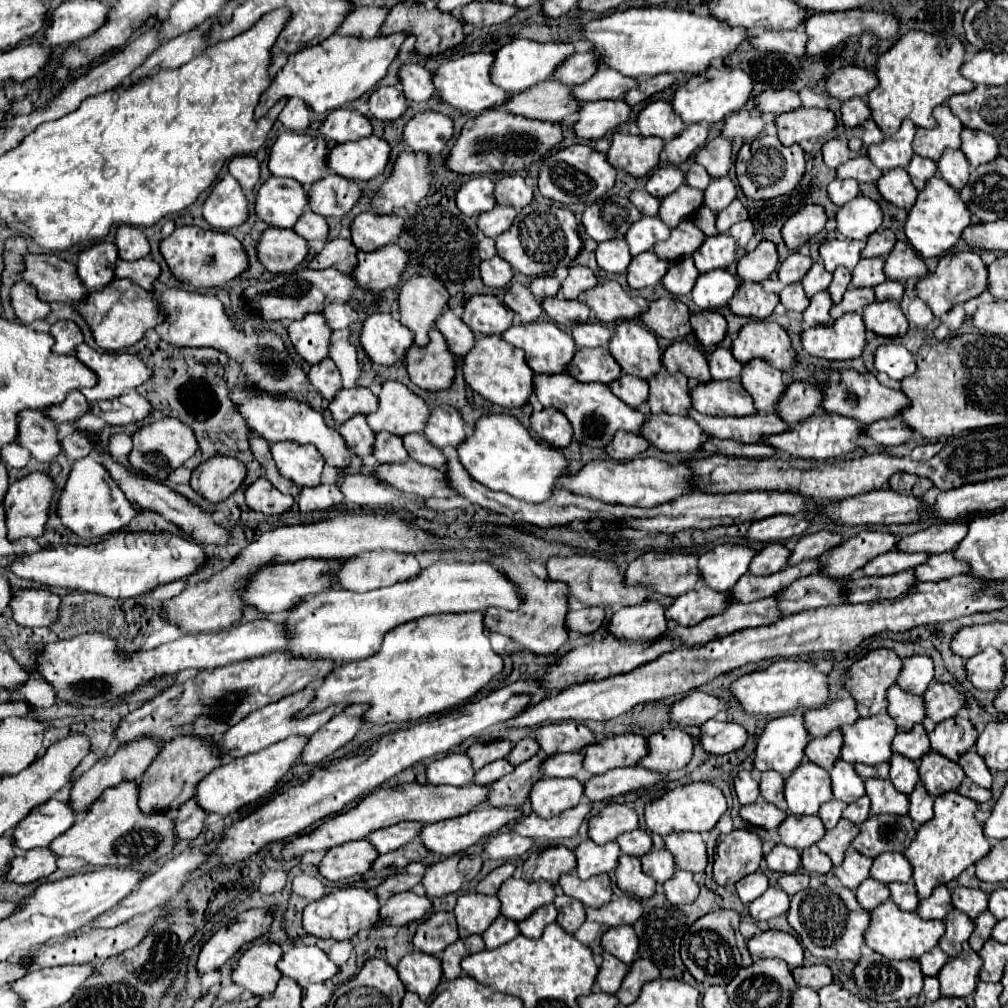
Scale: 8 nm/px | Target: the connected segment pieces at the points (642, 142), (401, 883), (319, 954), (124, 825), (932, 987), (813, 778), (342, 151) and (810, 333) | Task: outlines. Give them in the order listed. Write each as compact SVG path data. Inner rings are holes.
M613 132L611 148L607 150L607 160L615 170L625 170L627 174L639 178L657 168L661 146L663 140L655 136Z
M395 874L395 876L385 878L385 880L375 888L375 894L377 894L379 902L385 902L389 896L399 894L399 892L405 892L405 890L411 890L411 888L413 888L413 886L417 886L419 882L421 882L421 876Z
M305 944L285 950L281 960L277 962L277 970L283 976L293 978L301 988L311 982L325 982L339 972L339 968L327 958L323 950Z
M121 782L119 786L105 790L81 816L81 820L77 820L61 838L55 838L49 848L57 856L77 856L93 866L127 868L147 864L147 858L149 862L165 860L171 856L177 842L175 818L171 818L167 810L143 812L139 808L139 782ZM155 836L161 836L161 846L155 846Z
M927 976L925 980L923 980L923 996L925 996L925 1000L927 1002L935 1002L941 994L939 994L939 982L937 982L937 978L935 976Z
M803 760L797 770L785 778L785 800L791 814L817 814L819 806L831 798L829 772L809 760Z
M377 136L335 144L327 158L327 168L341 178L367 182L379 176L389 160L389 144Z
M857 312L843 314L833 324L805 328L803 350L825 360L851 360L861 356L865 346L865 324Z

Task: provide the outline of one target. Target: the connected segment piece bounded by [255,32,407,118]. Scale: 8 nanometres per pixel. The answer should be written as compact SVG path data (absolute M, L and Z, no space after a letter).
M333 34L321 44L307 46L295 54L289 56L287 64L277 72L271 86L261 94L261 102L255 110L255 118L261 118L279 98L301 98L305 100L315 112L327 114L331 110L337 110L369 90L375 88L375 84L387 74L389 64L395 60L399 46L407 34L389 34L389 36L373 36L373 38L359 38L359 36L341 36Z

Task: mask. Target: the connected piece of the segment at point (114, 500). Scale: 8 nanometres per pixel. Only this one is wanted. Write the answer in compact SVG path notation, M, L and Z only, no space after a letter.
M85 456L77 460L69 472L69 478L63 486L61 498L57 502L57 516L61 518L61 524L75 532L79 538L103 538L107 534L119 532L129 526L133 518L139 516L139 512L131 506L131 502L125 498L125 494L117 488L113 492L113 480L109 484L107 480L109 472L97 462L93 456Z

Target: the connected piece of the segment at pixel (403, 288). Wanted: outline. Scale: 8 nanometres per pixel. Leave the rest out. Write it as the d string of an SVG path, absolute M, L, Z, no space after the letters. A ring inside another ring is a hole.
M411 276L399 286L399 314L401 324L415 334L415 344L429 342L427 332L435 326L437 316L449 300L449 292L431 276Z

